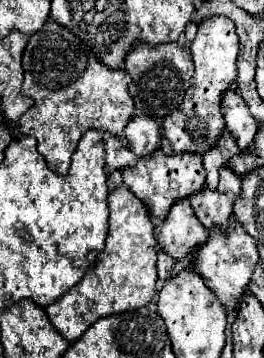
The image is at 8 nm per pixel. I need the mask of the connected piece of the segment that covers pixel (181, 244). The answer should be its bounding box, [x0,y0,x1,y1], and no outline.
[157,200,209,260]

